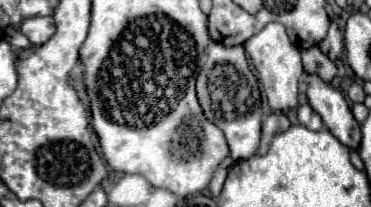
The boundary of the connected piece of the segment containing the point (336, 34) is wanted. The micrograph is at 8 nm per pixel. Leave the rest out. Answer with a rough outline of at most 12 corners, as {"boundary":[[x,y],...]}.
{"boundary":[[330,23],[322,53],[332,61],[342,55],[344,43],[336,23]]}

